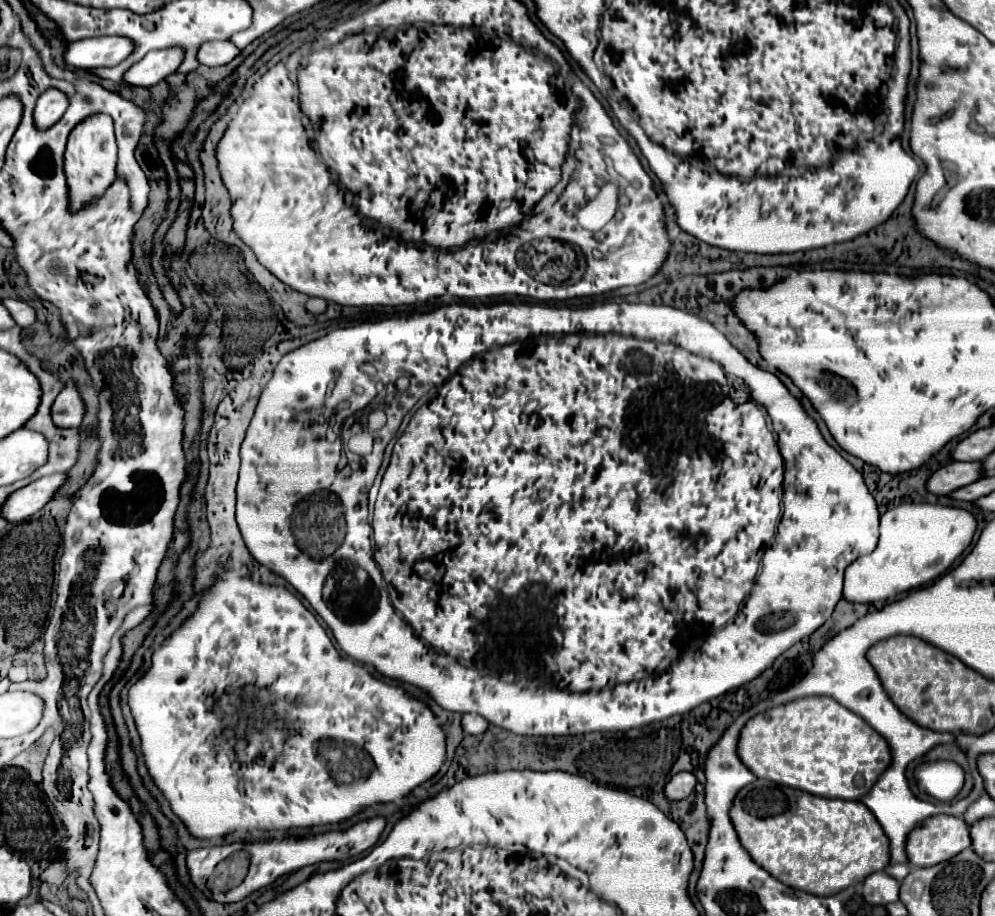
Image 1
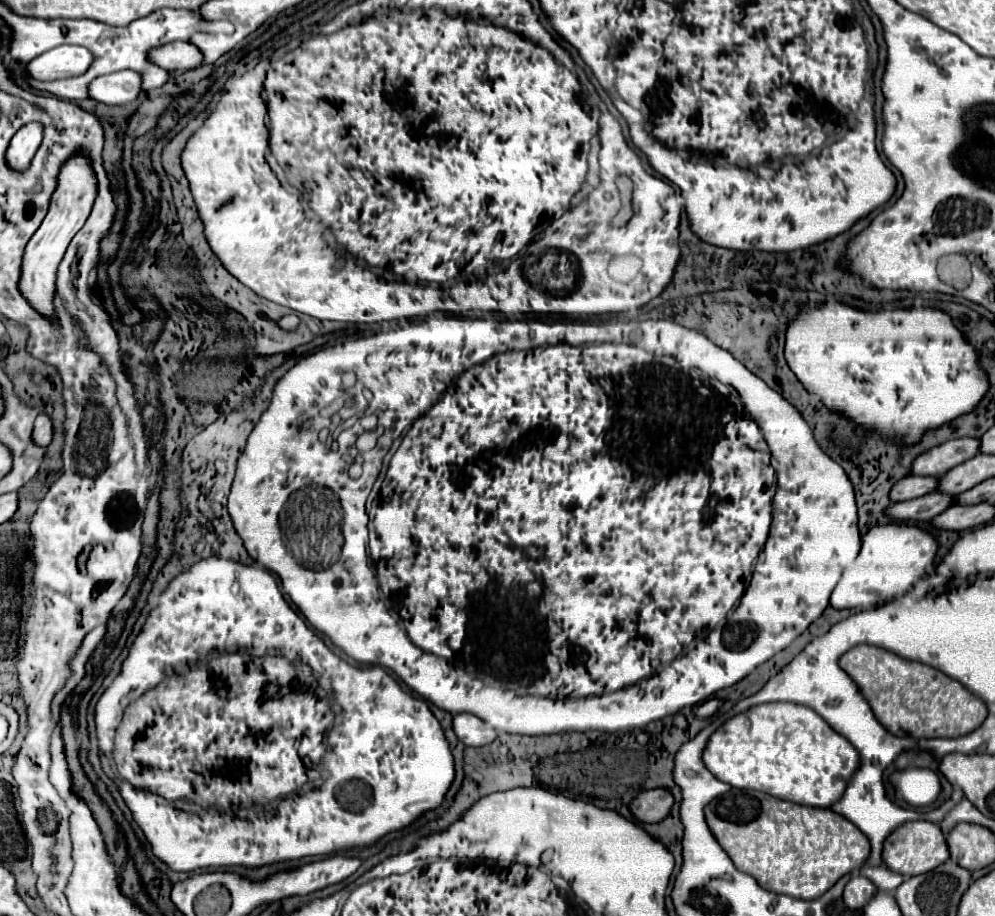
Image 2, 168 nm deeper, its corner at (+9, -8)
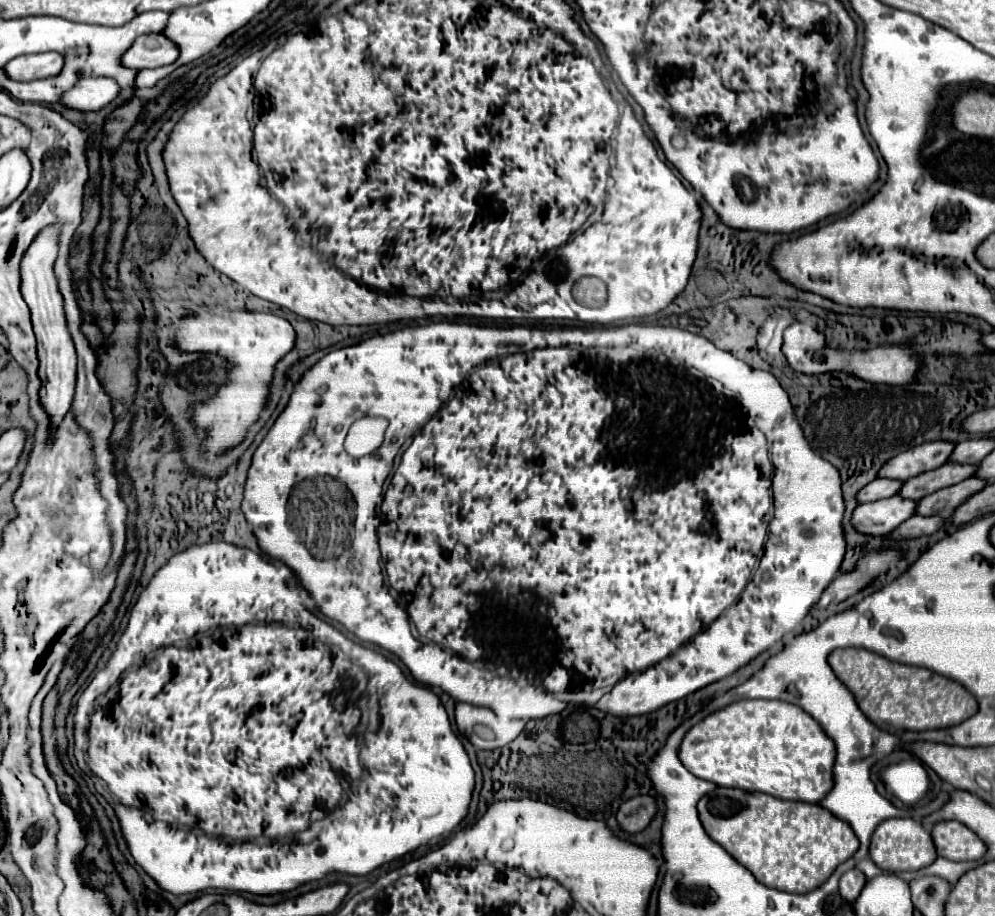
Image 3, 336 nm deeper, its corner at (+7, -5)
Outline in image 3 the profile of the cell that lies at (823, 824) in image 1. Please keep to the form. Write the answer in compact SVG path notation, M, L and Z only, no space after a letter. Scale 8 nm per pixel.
M717 787L715 791L701 797L697 809L699 809L699 819L713 841L717 841L729 855L733 855L733 859L737 859L743 867L747 867L755 875L755 879L759 879L759 883L787 893L813 891L831 875L831 871L839 863L853 857L853 853L859 847L859 841L849 823L837 819L833 813L813 803L781 801L765 793L747 793L743 789Z

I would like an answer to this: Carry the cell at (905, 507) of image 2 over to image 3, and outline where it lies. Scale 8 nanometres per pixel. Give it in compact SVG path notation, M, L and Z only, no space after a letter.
M897 495L863 503L855 507L851 523L863 535L887 535L915 513L915 505L915 501L899 499Z

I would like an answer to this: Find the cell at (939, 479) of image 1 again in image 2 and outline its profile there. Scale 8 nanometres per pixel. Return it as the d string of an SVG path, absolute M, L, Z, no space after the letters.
M909 476L899 480L893 490L891 490L891 500L893 502L903 502L903 500L913 500L919 496L927 496L939 488L939 478L933 476Z

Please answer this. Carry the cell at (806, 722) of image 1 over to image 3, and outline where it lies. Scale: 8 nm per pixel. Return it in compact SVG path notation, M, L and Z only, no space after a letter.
M743 699L701 719L689 733L685 733L679 759L695 777L711 781L721 787L739 787L745 791L761 791L787 801L819 803L833 787L835 743L825 735L819 723L801 707L777 699Z

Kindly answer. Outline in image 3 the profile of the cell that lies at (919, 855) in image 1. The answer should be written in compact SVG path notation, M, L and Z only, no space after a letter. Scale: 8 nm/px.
M887 819L877 825L877 829L871 835L871 847L869 855L877 867L889 873L901 873L901 871L917 871L927 865L931 865L937 859L931 833L915 819Z

